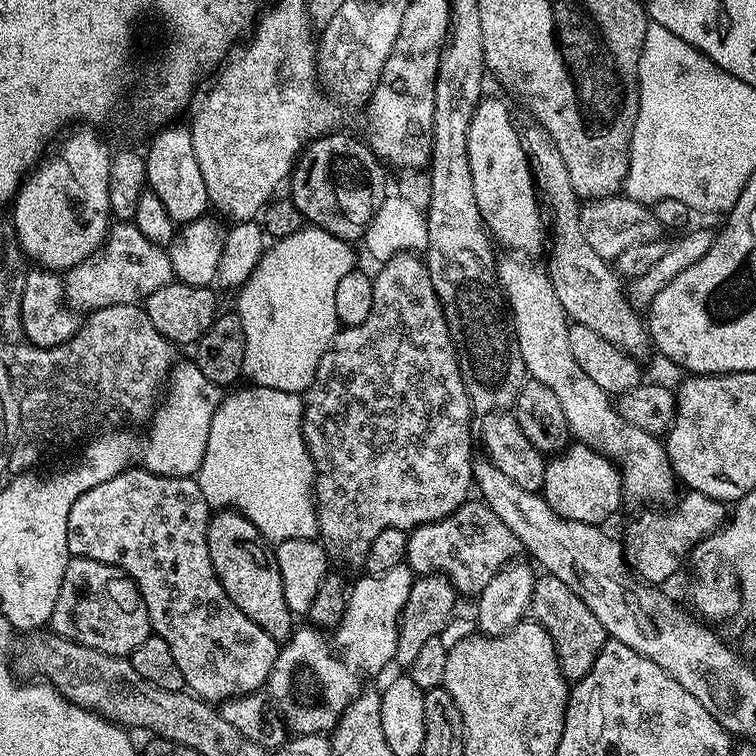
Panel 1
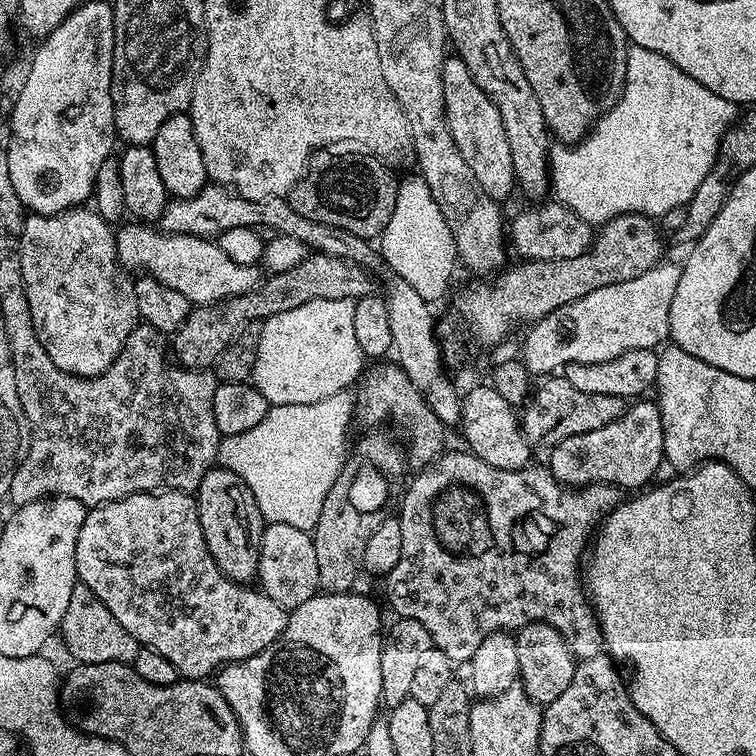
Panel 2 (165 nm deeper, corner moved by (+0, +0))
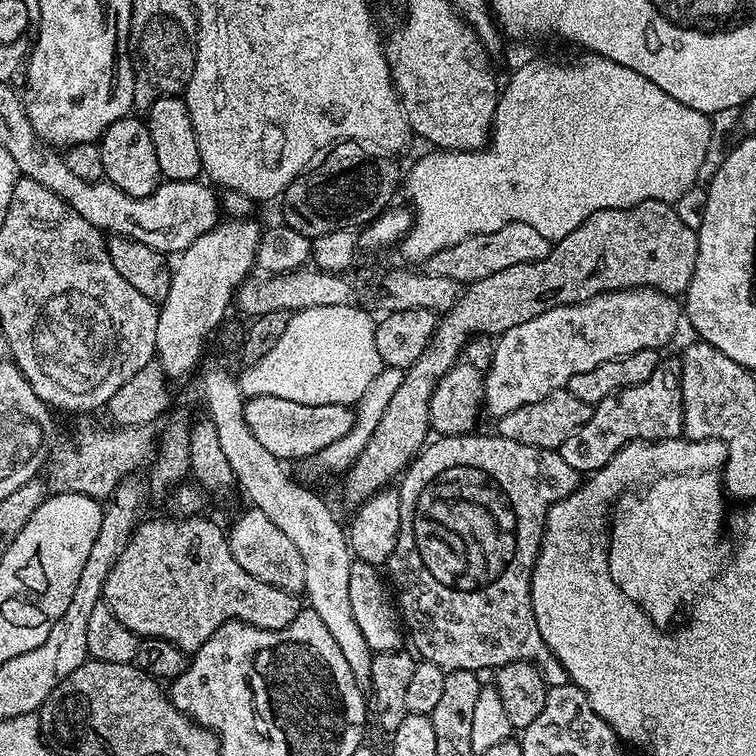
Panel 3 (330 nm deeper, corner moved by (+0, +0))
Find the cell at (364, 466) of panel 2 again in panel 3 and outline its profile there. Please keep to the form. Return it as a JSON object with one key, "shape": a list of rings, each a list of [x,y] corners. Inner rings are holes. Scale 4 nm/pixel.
{"shape":[[[666,200],[638,202],[632,208],[598,210],[590,214],[590,218],[582,222],[582,226],[570,230],[566,238],[555,241],[552,253],[546,258],[538,262],[526,262],[522,266],[509,266],[506,270],[498,270],[498,274],[490,274],[490,278],[478,278],[478,282],[467,285],[461,291],[460,297],[448,307],[447,312],[437,319],[428,349],[406,369],[402,386],[398,386],[394,398],[390,398],[390,402],[386,404],[386,414],[382,414],[382,422],[374,426],[370,442],[366,442],[362,454],[358,454],[356,461],[343,473],[345,502],[352,504],[351,506],[366,503],[375,492],[389,487],[420,455],[430,436],[430,398],[434,394],[436,383],[461,359],[465,346],[473,336],[498,338],[506,330],[522,326],[522,322],[530,322],[530,318],[546,314],[546,310],[584,304],[595,296],[621,292],[627,288],[657,288],[668,296],[679,297],[688,291],[690,278],[694,278],[694,266],[698,262],[696,233],[697,229],[685,226],[682,218],[678,218],[675,207]]]}

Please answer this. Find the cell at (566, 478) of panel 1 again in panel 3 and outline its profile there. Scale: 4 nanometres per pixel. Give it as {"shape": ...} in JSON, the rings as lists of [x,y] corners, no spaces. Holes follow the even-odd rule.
{"shape":[[[664,358],[661,359],[654,374],[650,374],[650,378],[646,382],[642,382],[638,386],[623,388],[621,392],[610,394],[606,398],[602,398],[602,402],[595,404],[592,417],[578,430],[574,430],[574,434],[570,434],[570,438],[566,438],[566,442],[560,444],[558,451],[562,458],[566,458],[566,462],[571,468],[582,474],[591,474],[597,472],[599,468],[606,467],[610,458],[614,458],[614,454],[618,454],[627,444],[632,444],[635,440],[675,440],[683,431],[684,407],[682,406],[680,362],[676,358],[672,358],[672,360]]]}

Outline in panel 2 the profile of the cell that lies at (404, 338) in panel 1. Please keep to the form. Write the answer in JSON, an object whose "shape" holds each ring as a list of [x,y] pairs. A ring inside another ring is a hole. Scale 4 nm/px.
{"shape":[[[380,362],[377,368],[369,367],[359,381],[360,396],[355,397],[354,404],[358,409],[358,420],[368,426],[380,426],[383,420],[393,416],[400,424],[408,424],[408,440],[406,439],[406,460],[413,469],[428,467],[445,451],[444,432],[446,425],[430,410],[424,395],[410,382],[410,378],[395,363]]]}

